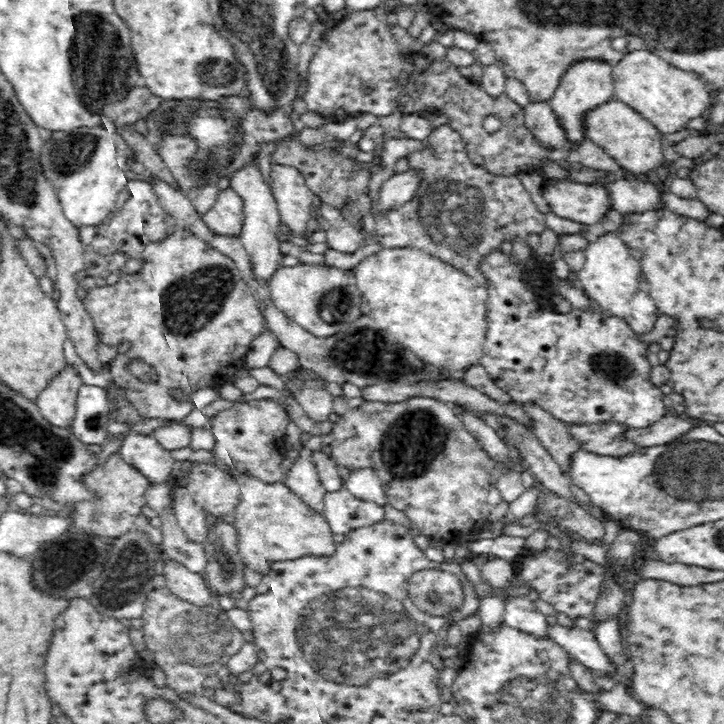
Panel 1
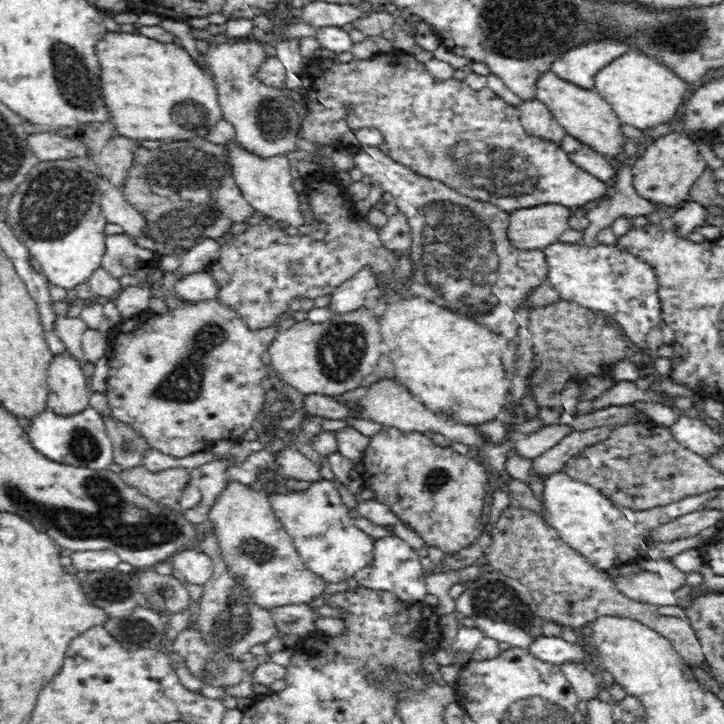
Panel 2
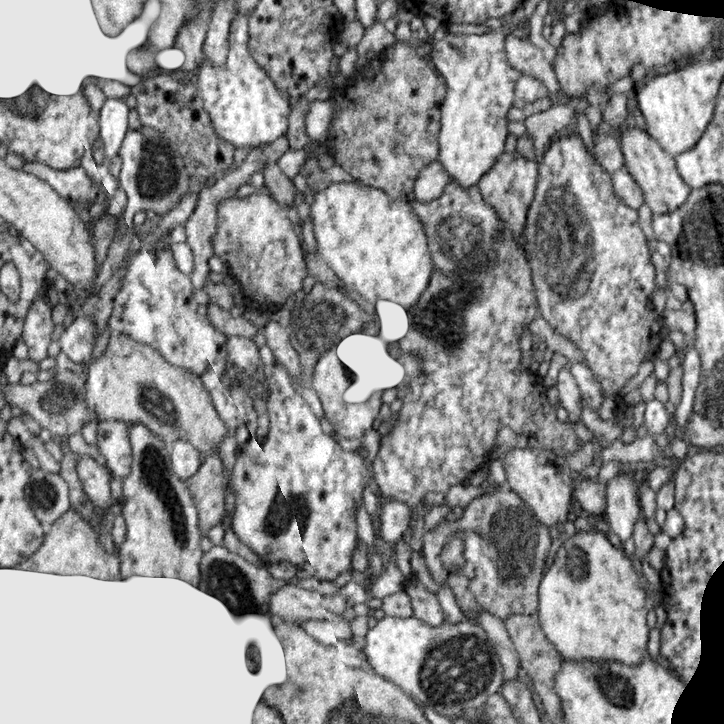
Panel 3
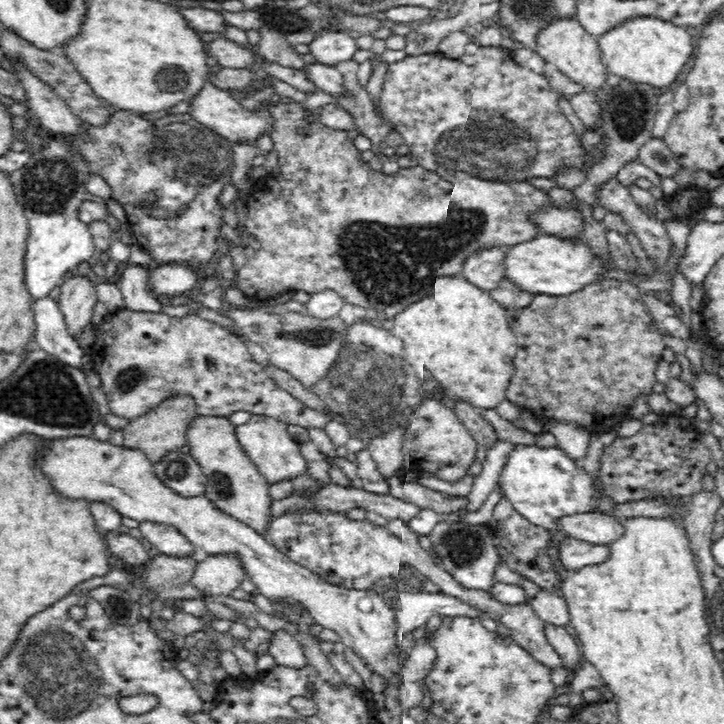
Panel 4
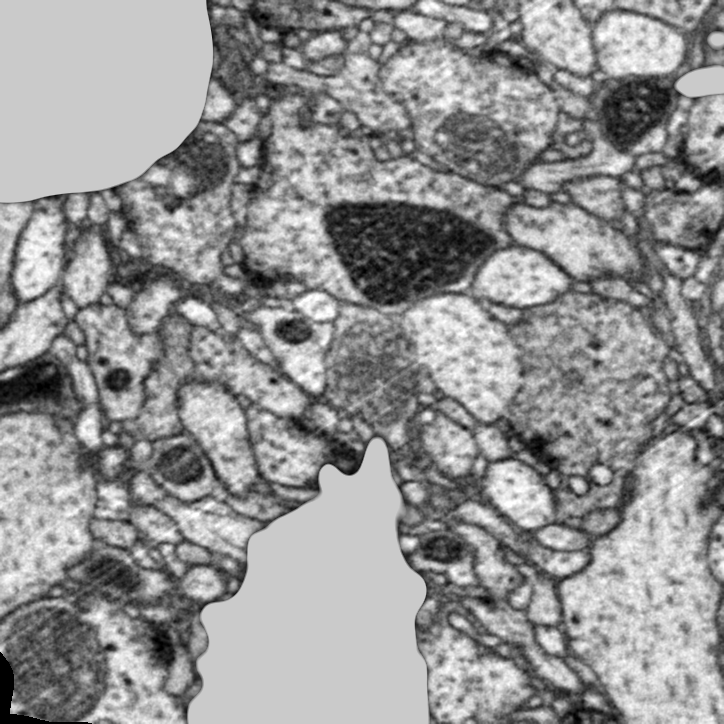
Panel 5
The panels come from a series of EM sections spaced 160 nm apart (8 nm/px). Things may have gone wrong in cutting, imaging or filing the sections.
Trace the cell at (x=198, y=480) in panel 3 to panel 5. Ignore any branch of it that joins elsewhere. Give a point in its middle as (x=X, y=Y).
(x=159, y=419)

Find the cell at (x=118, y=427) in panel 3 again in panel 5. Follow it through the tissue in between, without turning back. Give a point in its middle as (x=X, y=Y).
(x=158, y=528)

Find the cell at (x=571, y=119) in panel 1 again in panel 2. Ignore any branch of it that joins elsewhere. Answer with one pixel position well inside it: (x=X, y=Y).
(x=580, y=66)

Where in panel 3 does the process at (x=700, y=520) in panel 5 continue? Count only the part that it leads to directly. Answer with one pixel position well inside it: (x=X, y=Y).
(x=130, y=2)

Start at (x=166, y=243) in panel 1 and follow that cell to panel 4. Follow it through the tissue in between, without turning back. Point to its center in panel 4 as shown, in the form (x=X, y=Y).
(x=144, y=358)

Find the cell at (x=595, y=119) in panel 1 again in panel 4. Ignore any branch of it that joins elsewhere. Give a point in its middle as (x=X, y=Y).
(x=574, y=53)

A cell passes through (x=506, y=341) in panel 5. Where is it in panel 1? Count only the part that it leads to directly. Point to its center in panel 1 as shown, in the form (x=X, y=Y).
(x=438, y=313)

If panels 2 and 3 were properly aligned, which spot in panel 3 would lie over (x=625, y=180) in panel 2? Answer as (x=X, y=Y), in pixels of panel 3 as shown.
(x=577, y=99)

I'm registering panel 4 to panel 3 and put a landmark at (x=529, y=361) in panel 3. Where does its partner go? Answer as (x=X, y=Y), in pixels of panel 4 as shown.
(x=371, y=171)

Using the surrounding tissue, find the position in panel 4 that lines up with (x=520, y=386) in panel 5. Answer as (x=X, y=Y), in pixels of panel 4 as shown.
(x=520, y=377)

